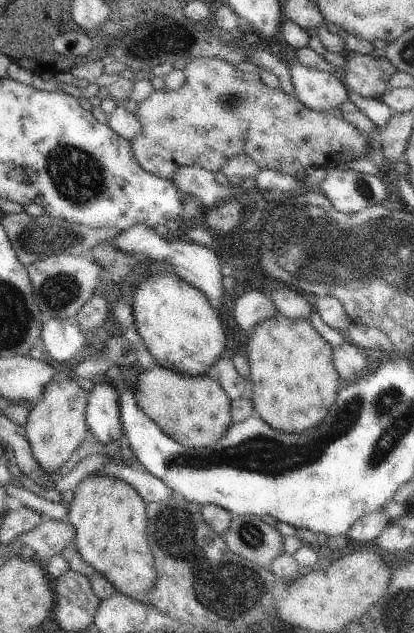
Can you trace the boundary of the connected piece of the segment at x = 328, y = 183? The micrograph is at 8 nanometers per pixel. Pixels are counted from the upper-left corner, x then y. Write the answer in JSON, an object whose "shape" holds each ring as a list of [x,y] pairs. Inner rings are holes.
{"shape":[[[339,166],[327,170],[327,176],[319,183],[317,191],[344,214],[380,204],[389,194],[378,176],[343,170]]]}

